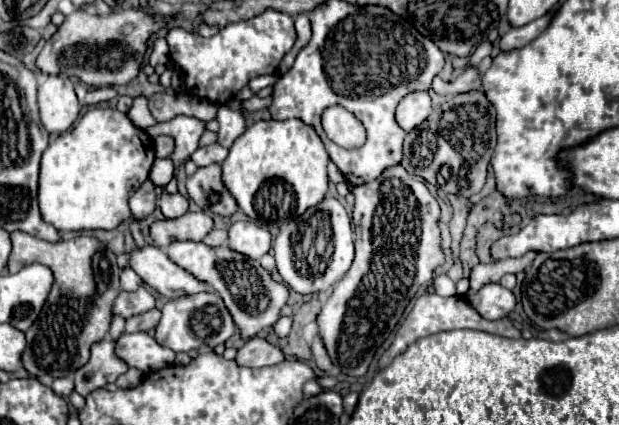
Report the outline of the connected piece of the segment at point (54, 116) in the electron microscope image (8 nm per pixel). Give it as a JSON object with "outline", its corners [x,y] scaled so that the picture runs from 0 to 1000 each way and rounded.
{"outline":[[[60,174],[65,285],[78,313],[103,313],[129,271],[120,200],[100,176]]]}

